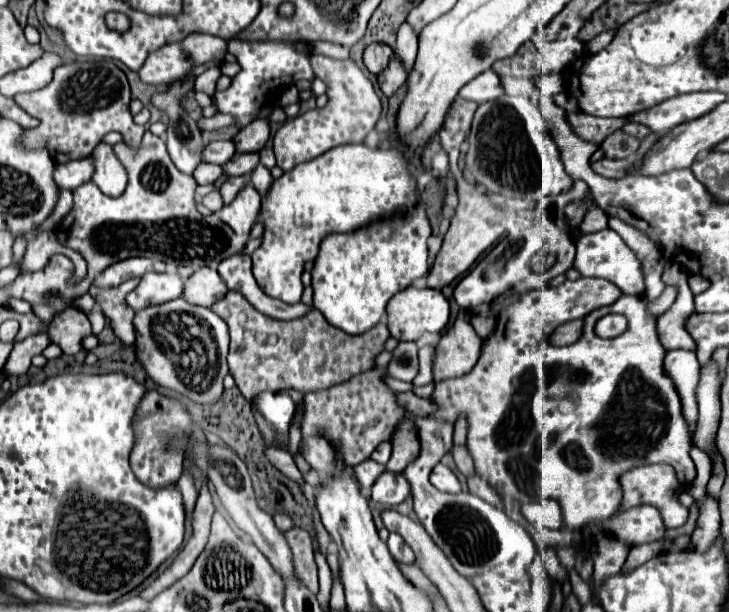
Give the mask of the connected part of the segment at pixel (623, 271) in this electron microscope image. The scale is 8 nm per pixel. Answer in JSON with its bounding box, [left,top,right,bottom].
[574,229,646,291]

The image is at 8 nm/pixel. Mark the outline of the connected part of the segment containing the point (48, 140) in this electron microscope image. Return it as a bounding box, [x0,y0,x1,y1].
[14,59,146,165]

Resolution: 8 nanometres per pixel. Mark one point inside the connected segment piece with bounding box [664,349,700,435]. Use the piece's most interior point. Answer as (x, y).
(682, 367)

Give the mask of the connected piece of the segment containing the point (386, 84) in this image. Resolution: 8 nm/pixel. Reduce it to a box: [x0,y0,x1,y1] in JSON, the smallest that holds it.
[378,55,408,97]

